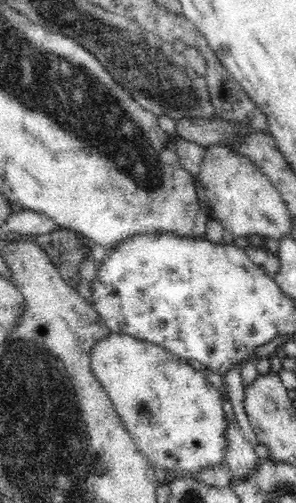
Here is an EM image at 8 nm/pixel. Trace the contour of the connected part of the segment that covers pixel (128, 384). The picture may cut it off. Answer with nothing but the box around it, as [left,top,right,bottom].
[89,333,227,475]

